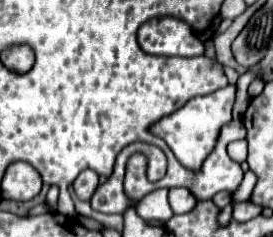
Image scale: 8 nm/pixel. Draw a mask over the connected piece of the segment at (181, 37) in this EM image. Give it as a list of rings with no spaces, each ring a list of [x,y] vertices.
[[[157,17],[143,23],[137,31],[137,41],[151,55],[197,57],[205,51],[193,29],[175,17]]]

